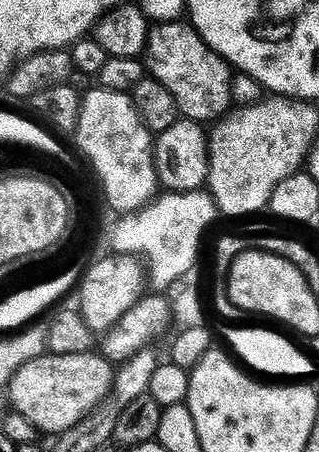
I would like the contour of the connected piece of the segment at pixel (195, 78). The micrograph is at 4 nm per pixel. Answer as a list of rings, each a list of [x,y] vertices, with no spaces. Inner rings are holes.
[[[190,22],[152,26],[147,37],[146,59],[151,66],[150,78],[161,81],[161,85],[173,93],[173,101],[177,101],[182,118],[200,125],[211,125],[232,110],[233,68],[199,36]]]

